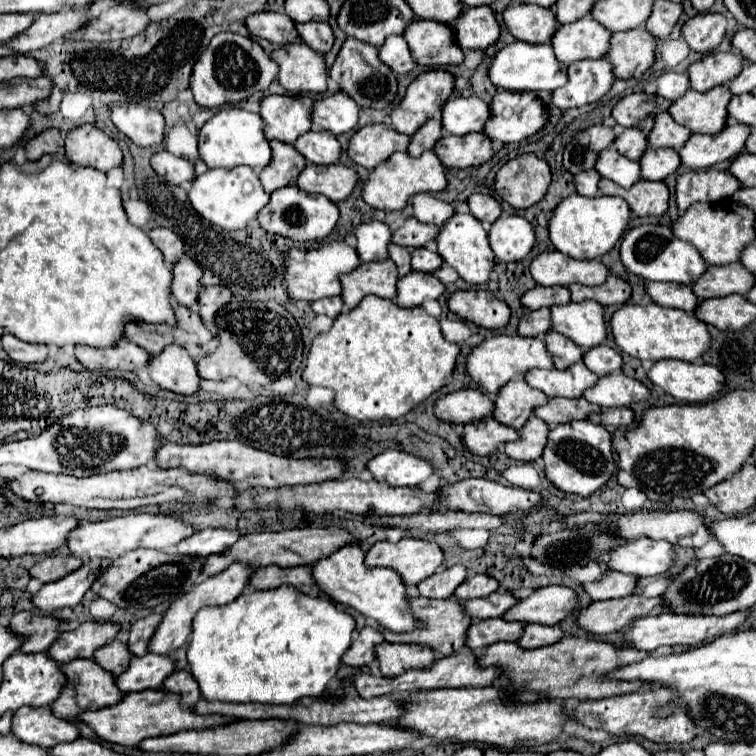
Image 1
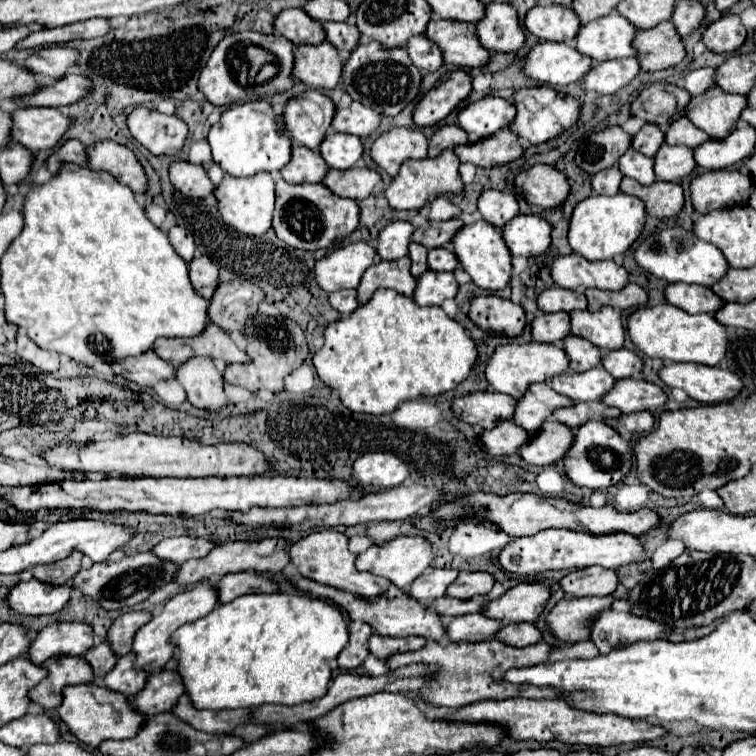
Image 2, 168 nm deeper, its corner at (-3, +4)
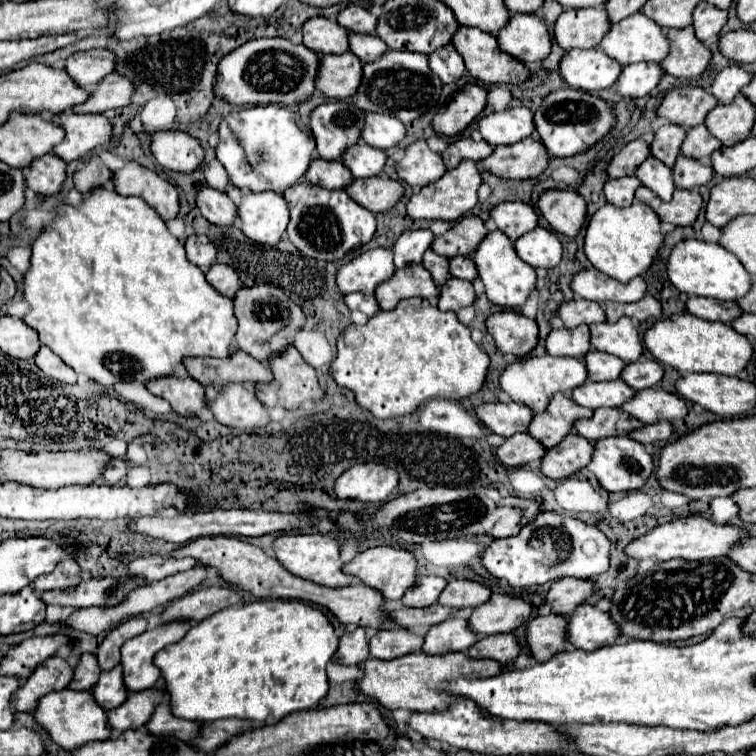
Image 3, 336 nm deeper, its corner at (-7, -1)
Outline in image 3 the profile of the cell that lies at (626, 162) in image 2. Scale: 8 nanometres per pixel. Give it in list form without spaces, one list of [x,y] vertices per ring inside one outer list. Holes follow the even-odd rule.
[[[648,157],[648,161],[644,161],[638,167],[636,177],[642,181],[644,187],[652,189],[662,201],[670,201],[672,193],[676,191],[676,185],[672,179],[672,169],[654,157]]]

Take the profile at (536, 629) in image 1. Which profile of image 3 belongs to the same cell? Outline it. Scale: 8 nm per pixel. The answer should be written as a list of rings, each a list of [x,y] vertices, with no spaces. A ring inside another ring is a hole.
[[[502,633],[502,635],[490,635],[490,637],[480,637],[470,649],[468,655],[474,659],[494,659],[502,667],[512,665],[512,661],[518,657],[520,645],[512,633]]]

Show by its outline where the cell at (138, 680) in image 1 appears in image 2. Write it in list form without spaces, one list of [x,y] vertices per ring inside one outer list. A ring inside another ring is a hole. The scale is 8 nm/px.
[[[130,652],[118,658],[118,664],[114,666],[114,670],[106,674],[104,684],[106,688],[122,692],[128,698],[132,698],[142,690],[142,684],[146,684],[148,676],[150,676],[148,672],[138,672],[138,668],[134,668],[134,652]]]

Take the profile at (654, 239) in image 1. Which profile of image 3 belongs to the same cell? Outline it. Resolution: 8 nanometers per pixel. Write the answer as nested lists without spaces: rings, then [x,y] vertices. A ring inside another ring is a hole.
[[[686,239],[674,247],[668,259],[668,277],[680,291],[688,295],[712,297],[718,301],[736,301],[744,297],[752,287],[752,279],[748,271],[734,253],[726,251],[720,245],[712,245],[696,239]]]

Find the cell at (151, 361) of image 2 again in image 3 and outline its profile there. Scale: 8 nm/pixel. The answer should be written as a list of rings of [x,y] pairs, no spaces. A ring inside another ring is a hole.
[[[160,377],[146,383],[146,387],[150,393],[170,401],[172,409],[184,417],[194,417],[206,407],[208,401],[204,387],[192,377]]]

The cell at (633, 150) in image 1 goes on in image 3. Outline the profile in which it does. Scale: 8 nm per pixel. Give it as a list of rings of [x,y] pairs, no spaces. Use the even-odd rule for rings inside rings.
[[[668,123],[656,131],[656,139],[650,145],[652,157],[664,161],[668,167],[676,163],[676,157],[680,155],[680,145],[686,137],[686,129],[674,123]]]

